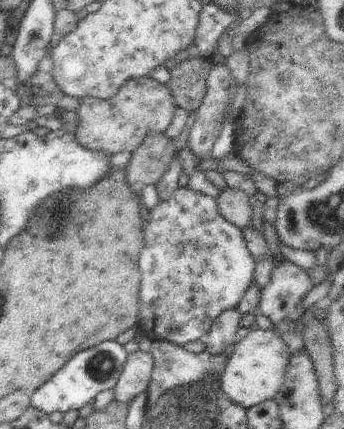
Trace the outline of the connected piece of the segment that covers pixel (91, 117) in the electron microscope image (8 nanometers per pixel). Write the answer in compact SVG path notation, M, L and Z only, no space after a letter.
M150 76L129 79L110 99L85 97L80 100L76 139L79 145L94 151L117 154L133 151L141 145L149 133L164 132L175 114L176 102L170 90Z

